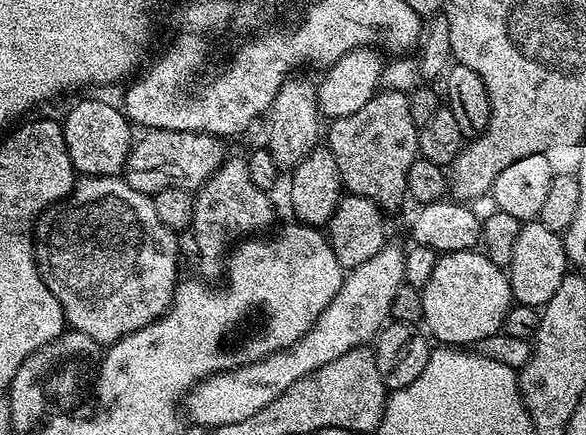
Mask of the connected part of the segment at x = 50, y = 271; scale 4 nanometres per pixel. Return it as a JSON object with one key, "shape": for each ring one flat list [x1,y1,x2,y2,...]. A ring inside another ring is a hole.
{"shape":[[80,177,75,183,75,187,70,194,61,202,54,202,48,206,39,216,33,231,33,241,35,244,35,263,39,265,39,274,45,280,49,292,57,296,57,300,63,309,63,316,66,325,77,332,85,332,85,336,93,336,100,344,110,344,121,340,129,332,137,332,145,328,150,322,157,319,171,309,171,302,175,298,175,287,181,281,179,275,179,242,176,231,165,228,161,224,161,219,157,217,157,211,153,208,151,198,143,194,137,188,133,188,122,177,114,178,88,178]]}

